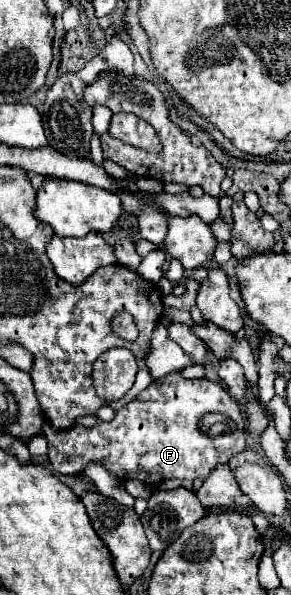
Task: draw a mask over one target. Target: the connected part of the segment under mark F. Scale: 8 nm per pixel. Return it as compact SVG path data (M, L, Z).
M171 373L163 379L153 381L137 399L133 399L127 407L119 409L115 419L109 423L99 423L91 429L73 427L67 433L59 433L49 423L43 427L45 439L49 443L49 461L57 473L77 475L85 469L89 461L101 461L111 473L119 479L139 479L141 483L159 483L163 479L197 479L207 477L209 471L217 463L227 463L235 453L245 449L245 431L243 431L243 415L239 401L219 385L209 379L183 379L179 373Z

